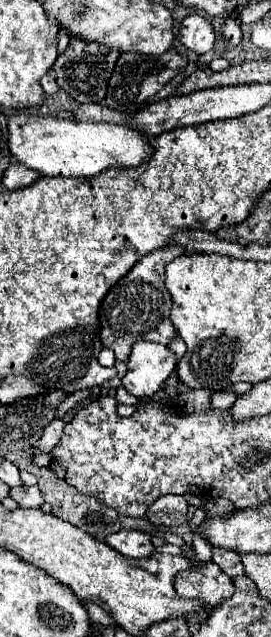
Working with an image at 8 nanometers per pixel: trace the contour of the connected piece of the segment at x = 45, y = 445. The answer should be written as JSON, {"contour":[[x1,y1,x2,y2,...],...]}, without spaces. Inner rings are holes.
{"contour":[[61,418,54,419,44,428,40,439,33,446,40,449,43,453,49,454,60,440,64,425,65,423]]}

